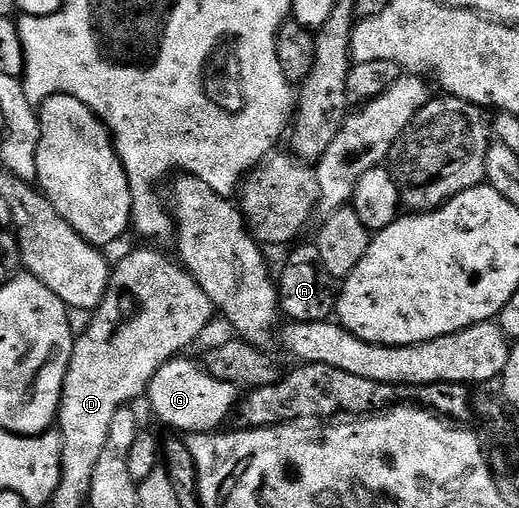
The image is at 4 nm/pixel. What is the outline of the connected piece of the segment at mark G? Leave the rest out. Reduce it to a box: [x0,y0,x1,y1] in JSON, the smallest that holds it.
[146,357,241,436]

